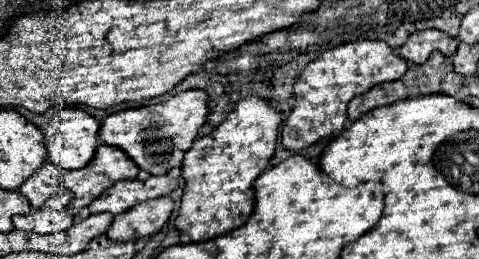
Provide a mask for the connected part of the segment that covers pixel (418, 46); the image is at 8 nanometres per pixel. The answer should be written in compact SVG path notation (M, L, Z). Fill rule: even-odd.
M424 30L416 32L408 38L408 42L400 48L400 56L408 62L414 64L424 64L430 56L430 52L440 50L444 56L454 56L458 48L458 40L448 36L446 32L436 32L436 30Z

